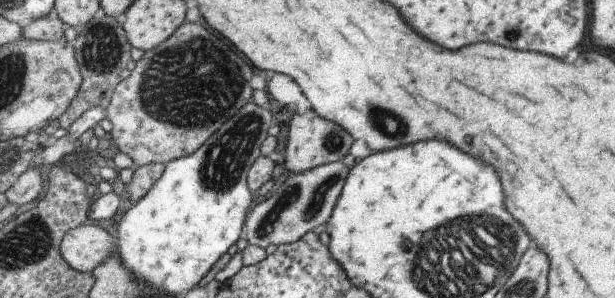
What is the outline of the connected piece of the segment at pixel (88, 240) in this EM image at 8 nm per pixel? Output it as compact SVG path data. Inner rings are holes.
M86 223L68 231L61 244L64 260L81 273L92 273L117 250L117 241L102 226Z

